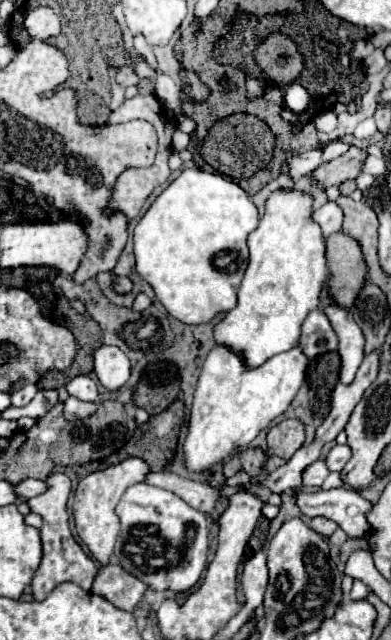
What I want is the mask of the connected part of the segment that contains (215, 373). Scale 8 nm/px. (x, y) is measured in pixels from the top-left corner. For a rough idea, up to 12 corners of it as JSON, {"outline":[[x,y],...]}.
{"outline":[[228,345],[202,367],[186,467],[222,463],[306,379],[300,345],[260,367]]}

